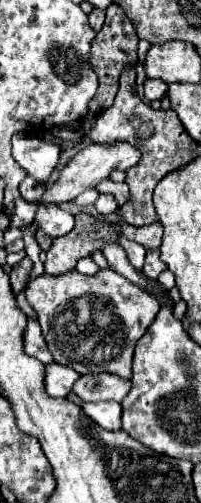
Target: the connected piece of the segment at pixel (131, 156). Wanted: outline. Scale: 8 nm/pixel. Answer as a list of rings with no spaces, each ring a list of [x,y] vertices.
[[[116,141],[112,145],[100,145],[94,143],[90,147],[86,147],[84,151],[78,151],[70,163],[64,167],[64,171],[60,173],[60,177],[54,181],[54,185],[50,189],[46,189],[44,193],[44,201],[46,203],[62,203],[62,201],[74,201],[82,191],[86,189],[94,189],[98,183],[110,179],[112,171],[128,171],[130,167],[134,167],[140,161],[142,153],[140,149],[136,149],[134,145],[126,143],[126,141]]]

